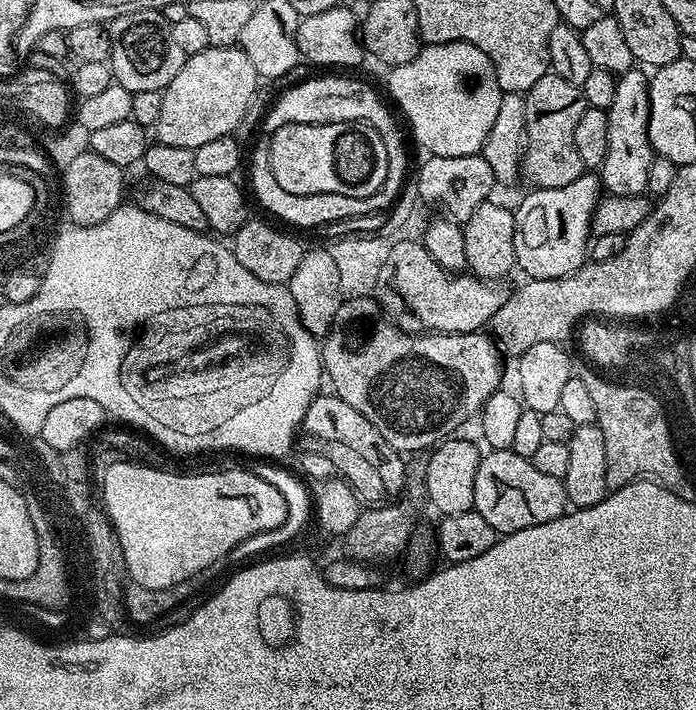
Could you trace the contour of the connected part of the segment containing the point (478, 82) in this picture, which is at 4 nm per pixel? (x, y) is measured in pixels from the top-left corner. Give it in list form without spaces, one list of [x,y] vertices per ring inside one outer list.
[[[461,40],[454,43],[427,44],[421,47],[420,52],[410,62],[395,65],[389,72],[391,73],[388,76],[388,90],[406,116],[415,140],[426,150],[425,153],[438,157],[466,157],[477,155],[481,151],[492,126],[494,126],[503,95],[501,87],[498,86],[497,72],[494,70],[493,63],[482,50],[472,43],[464,43]]]

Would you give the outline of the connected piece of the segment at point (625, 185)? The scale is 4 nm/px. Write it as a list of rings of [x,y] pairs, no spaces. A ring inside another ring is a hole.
[[[639,67],[619,73],[614,90],[614,102],[607,108],[610,131],[607,138],[606,158],[598,169],[603,191],[610,196],[643,196],[648,192],[647,178],[654,159],[648,137],[650,122],[649,77]]]

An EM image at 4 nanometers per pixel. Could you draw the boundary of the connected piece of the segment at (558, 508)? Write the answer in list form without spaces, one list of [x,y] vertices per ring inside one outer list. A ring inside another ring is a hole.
[[[488,450],[481,455],[478,474],[474,478],[472,506],[475,512],[482,514],[482,518],[486,518],[486,522],[490,522],[490,526],[494,526],[498,534],[507,534],[526,530],[530,526],[542,526],[542,522],[554,522],[554,518],[565,515],[569,502],[564,481],[541,474],[532,465],[531,460],[522,458],[510,450]]]

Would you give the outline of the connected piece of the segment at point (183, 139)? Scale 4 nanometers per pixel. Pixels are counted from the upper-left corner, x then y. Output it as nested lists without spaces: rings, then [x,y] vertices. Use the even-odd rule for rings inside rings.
[[[209,46],[206,50],[187,57],[182,70],[178,70],[178,74],[174,74],[167,88],[163,89],[162,112],[158,114],[158,122],[154,126],[155,139],[166,146],[186,146],[194,150],[206,142],[214,142],[214,138],[233,135],[257,89],[258,77],[254,66],[239,46]]]

